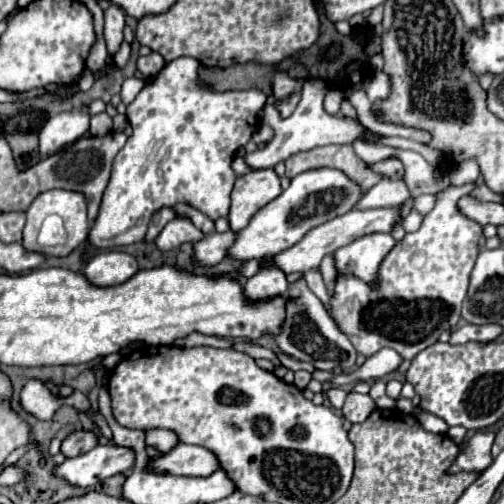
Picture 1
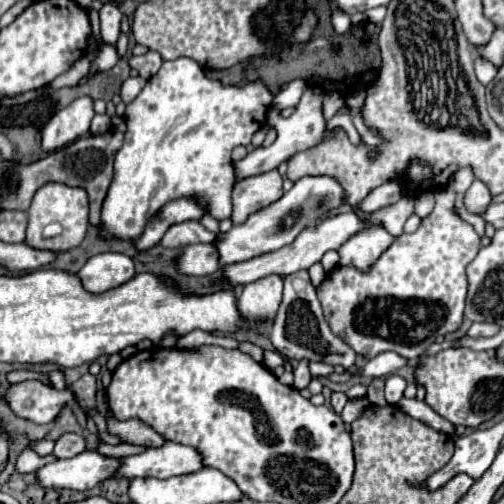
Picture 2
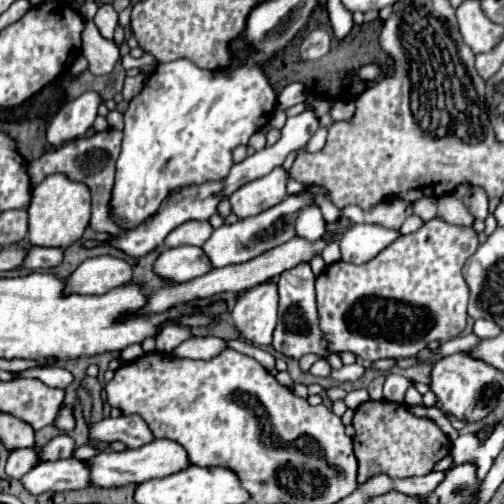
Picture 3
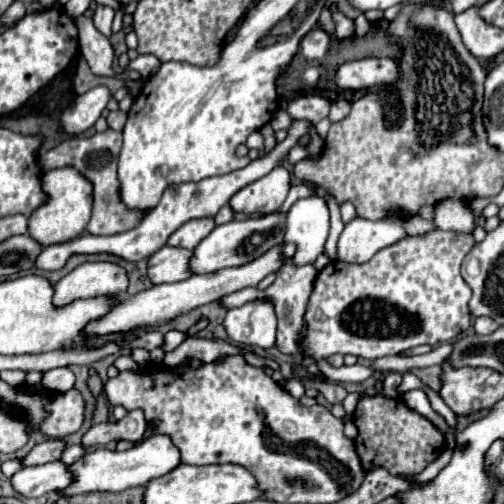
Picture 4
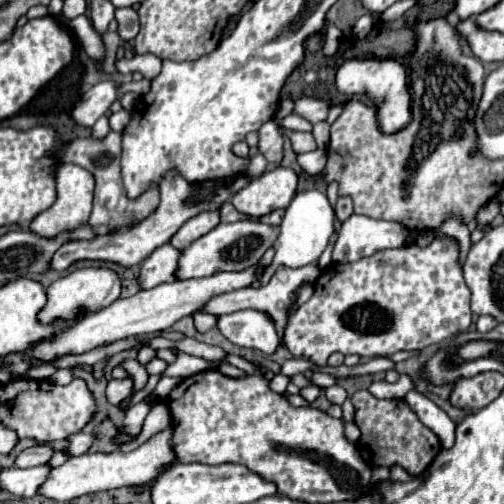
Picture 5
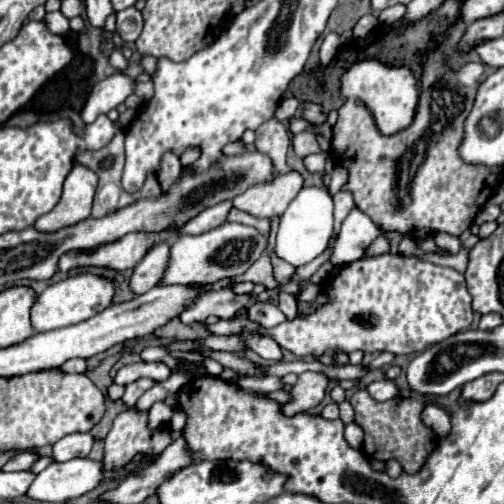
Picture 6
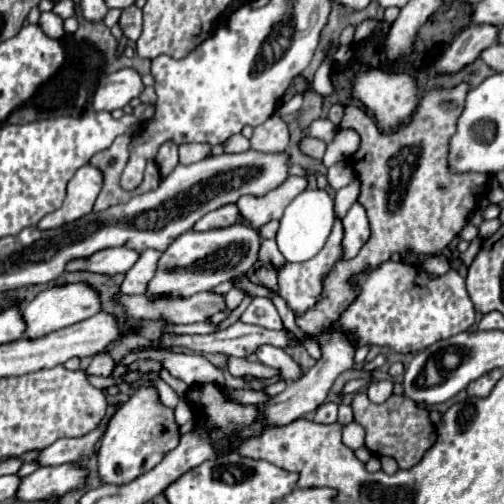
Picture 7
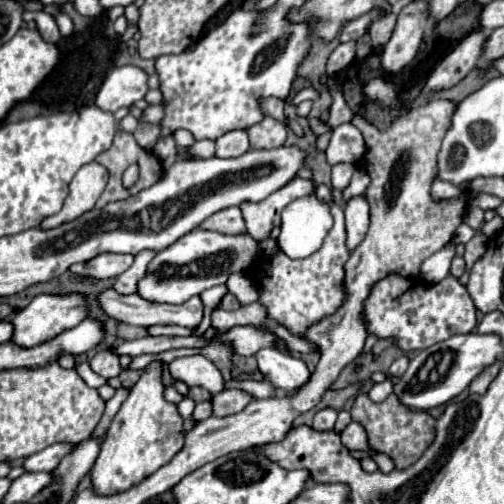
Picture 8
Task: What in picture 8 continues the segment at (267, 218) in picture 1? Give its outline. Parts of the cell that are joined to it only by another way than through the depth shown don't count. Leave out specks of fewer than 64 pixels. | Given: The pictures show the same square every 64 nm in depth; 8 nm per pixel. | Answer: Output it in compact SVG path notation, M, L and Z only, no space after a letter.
M196 228L196 232L188 232L176 240L176 244L164 248L156 254L156 258L148 266L148 276L140 280L138 294L152 302L168 302L168 304L182 304L190 296L202 294L204 290L226 284L228 276L234 272L244 272L252 260L258 256L258 242L242 234L222 234L222 232L206 232Z

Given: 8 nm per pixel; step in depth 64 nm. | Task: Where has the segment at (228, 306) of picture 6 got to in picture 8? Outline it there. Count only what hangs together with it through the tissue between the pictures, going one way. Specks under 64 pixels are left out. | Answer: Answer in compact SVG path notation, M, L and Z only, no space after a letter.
M110 288L100 294L100 304L110 318L134 326L178 324L178 326L196 328L202 322L200 296L192 296L184 304L152 304L142 296L136 294L122 296Z

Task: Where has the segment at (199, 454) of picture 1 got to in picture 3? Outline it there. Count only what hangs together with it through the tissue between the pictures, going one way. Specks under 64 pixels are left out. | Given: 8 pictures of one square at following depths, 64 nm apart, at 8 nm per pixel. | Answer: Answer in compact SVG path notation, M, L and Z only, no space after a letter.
M154 439L154 442L136 448L136 450L124 450L124 452L102 452L94 458L90 458L92 464L92 486L126 486L126 484L140 484L144 480L152 478L164 478L170 474L176 474L184 468L190 468L188 464L188 452L180 448L174 440Z

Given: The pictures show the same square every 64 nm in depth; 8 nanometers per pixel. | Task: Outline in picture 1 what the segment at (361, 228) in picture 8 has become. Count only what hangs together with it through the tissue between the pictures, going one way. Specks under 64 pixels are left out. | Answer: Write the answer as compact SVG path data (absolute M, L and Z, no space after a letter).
M368 234L354 240L348 246L342 246L334 252L334 264L338 276L356 276L368 286L378 286L378 270L384 256L396 246L396 240L390 234Z

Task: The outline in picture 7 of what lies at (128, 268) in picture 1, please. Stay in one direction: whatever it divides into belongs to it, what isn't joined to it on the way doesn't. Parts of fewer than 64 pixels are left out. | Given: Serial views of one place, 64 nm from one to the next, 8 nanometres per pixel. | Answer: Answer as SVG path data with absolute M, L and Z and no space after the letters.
M74 282L74 284L64 284L64 286L54 286L48 288L44 292L40 292L30 304L24 306L22 316L26 320L26 338L38 338L44 334L50 334L54 330L78 324L86 318L92 318L94 314L98 314L102 310L102 300L100 300L100 292L96 288L92 288L86 282Z

